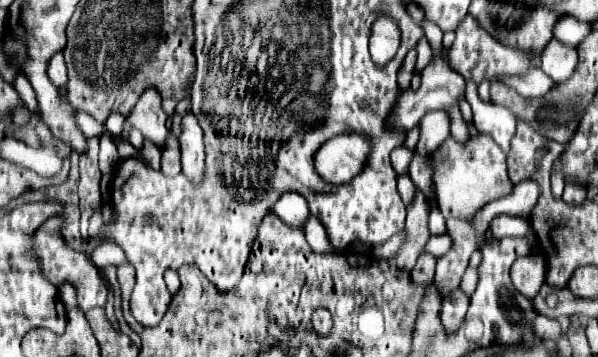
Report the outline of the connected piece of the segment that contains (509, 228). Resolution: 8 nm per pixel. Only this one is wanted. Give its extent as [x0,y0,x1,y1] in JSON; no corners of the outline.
[491,215,529,237]

